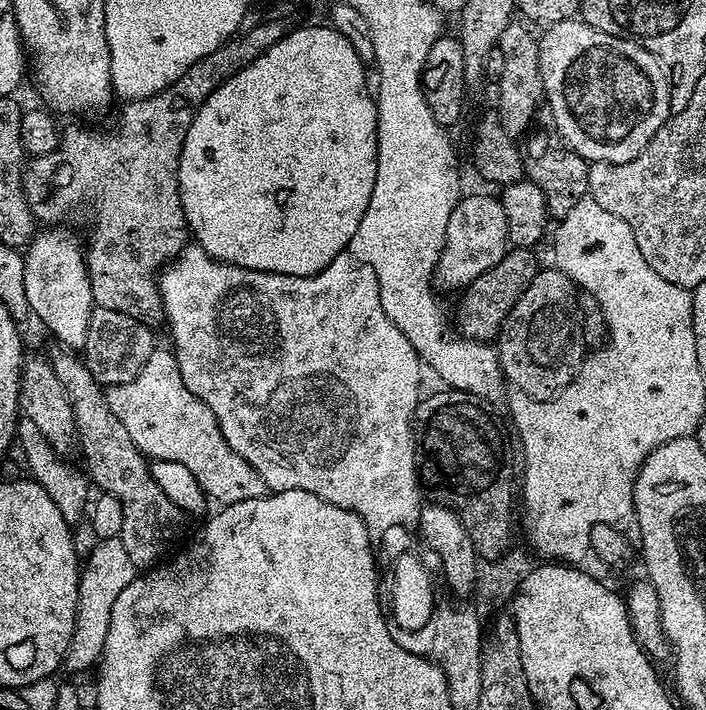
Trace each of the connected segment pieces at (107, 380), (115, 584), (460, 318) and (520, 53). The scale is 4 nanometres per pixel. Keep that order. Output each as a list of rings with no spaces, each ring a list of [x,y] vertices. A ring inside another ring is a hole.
[[[93,307],[88,342],[82,355],[88,362],[90,374],[102,386],[128,384],[146,366],[150,354],[158,346],[158,340],[152,337],[153,329],[147,324],[130,318],[130,314],[118,314],[118,310],[106,310]]]
[[[119,538],[97,542],[93,552],[83,561],[78,586],[78,610],[74,622],[74,634],[70,638],[70,646],[64,655],[63,667],[72,672],[88,672],[99,665],[104,647],[106,633],[110,631],[110,610],[114,610],[114,602],[126,586],[136,579],[138,569],[130,562],[130,554],[126,554],[126,546],[122,546]]]
[[[512,248],[486,274],[474,278],[467,288],[459,293],[460,301],[456,304],[456,324],[459,335],[465,336],[468,340],[482,340],[492,342],[500,335],[500,327],[510,314],[510,310],[522,298],[526,286],[536,276],[538,263],[536,264],[537,253],[530,248]],[[460,327],[460,328],[459,328]]]
[[[513,22],[502,30],[500,35],[499,49],[502,54],[502,78],[495,85],[496,104],[494,111],[500,115],[502,126],[514,138],[520,135],[532,124],[536,111],[545,103],[544,83],[540,77],[540,42],[537,33],[527,23]]]

